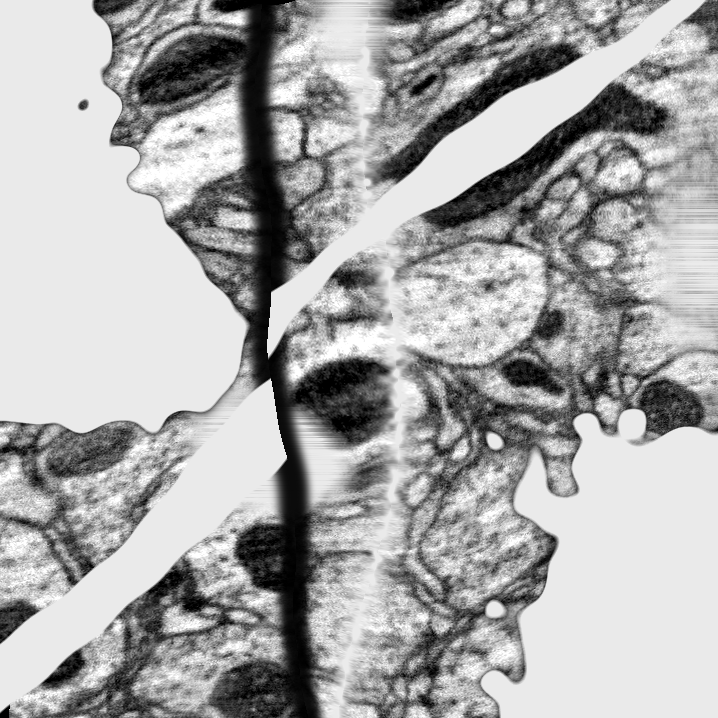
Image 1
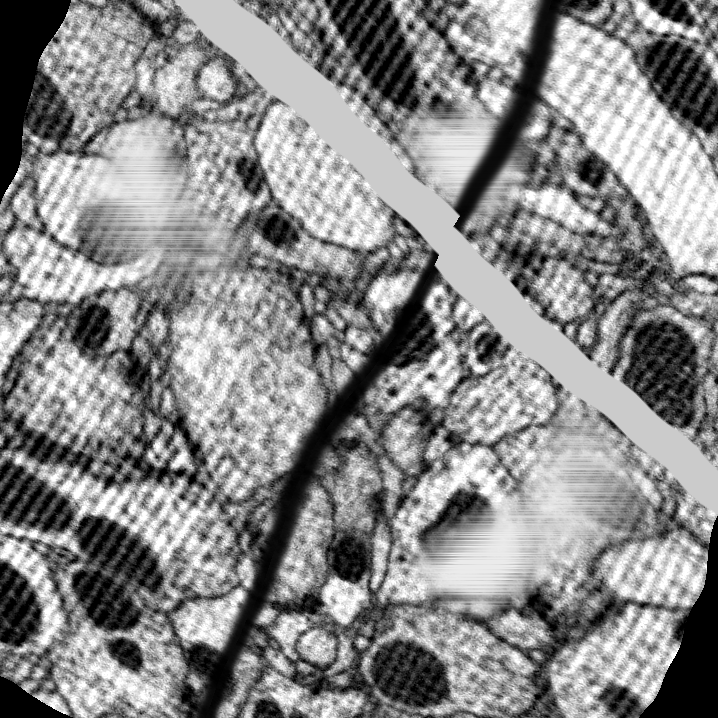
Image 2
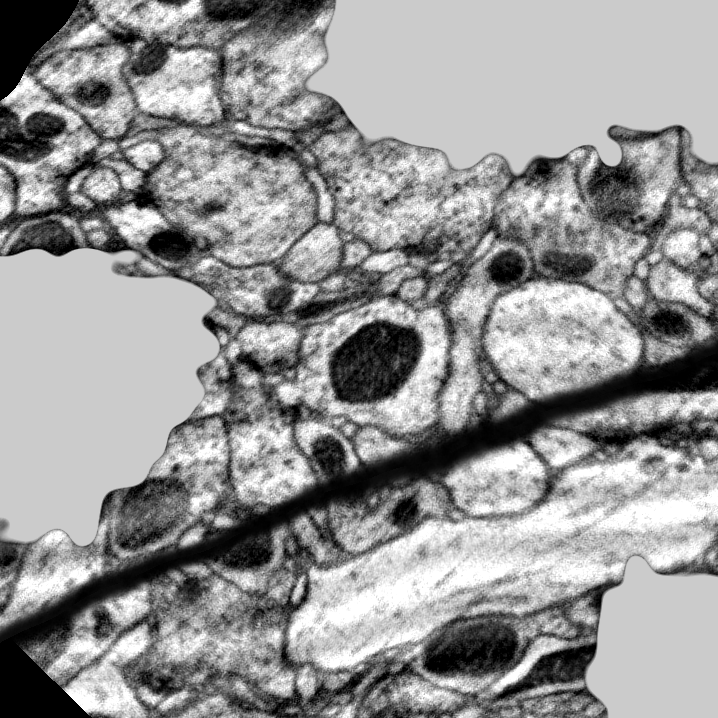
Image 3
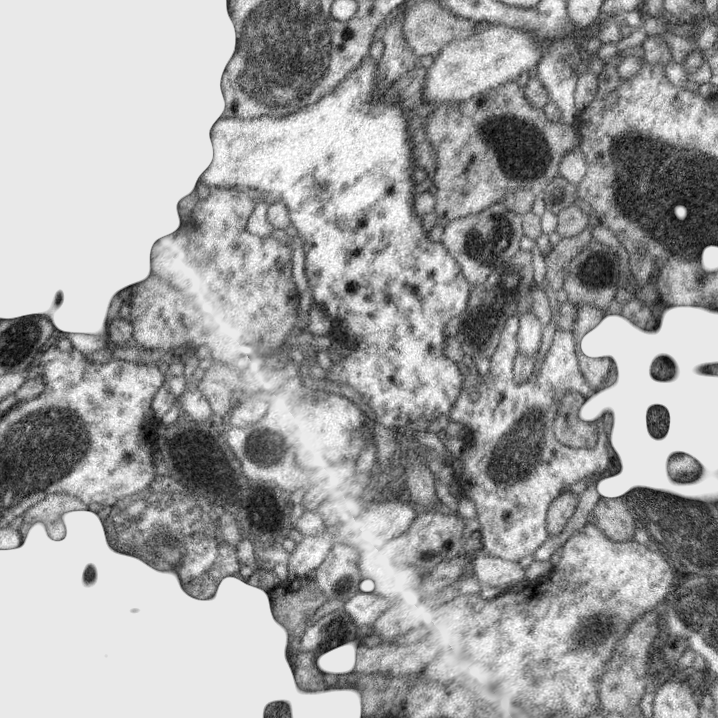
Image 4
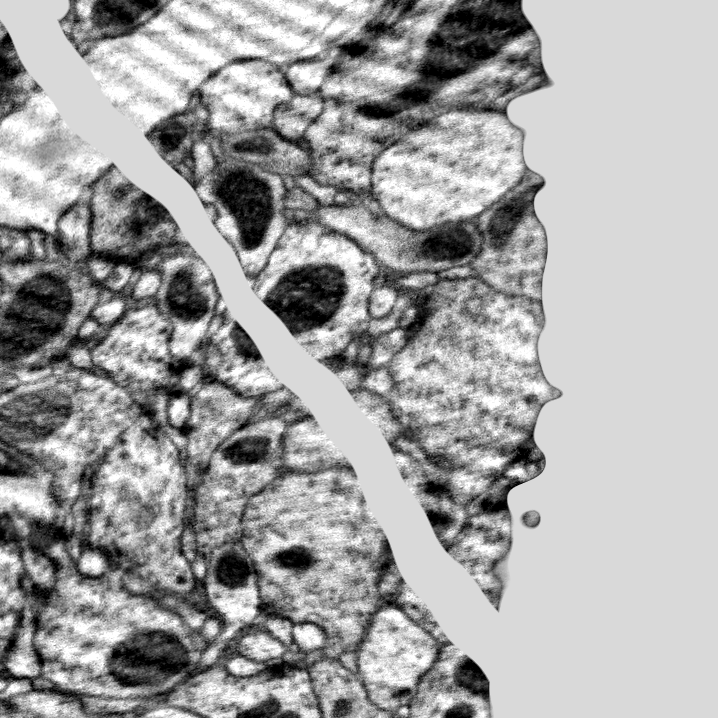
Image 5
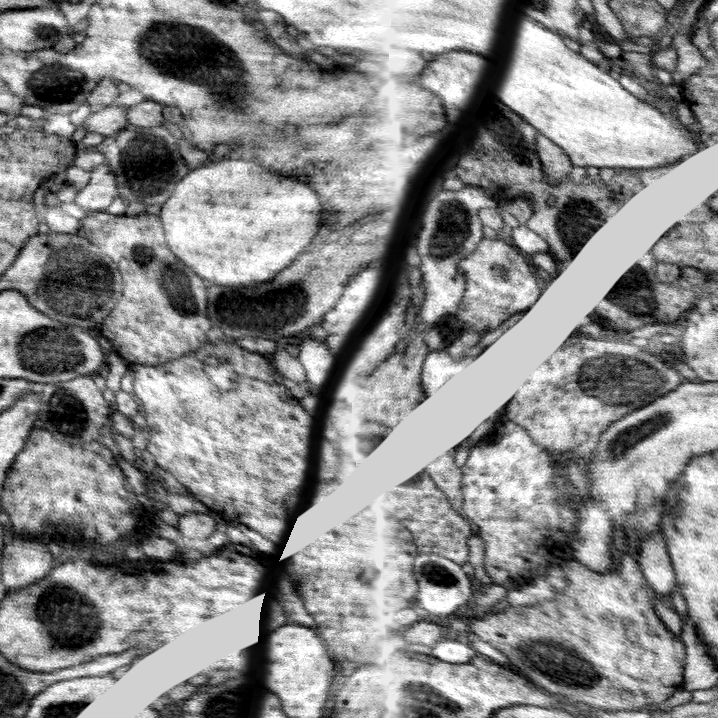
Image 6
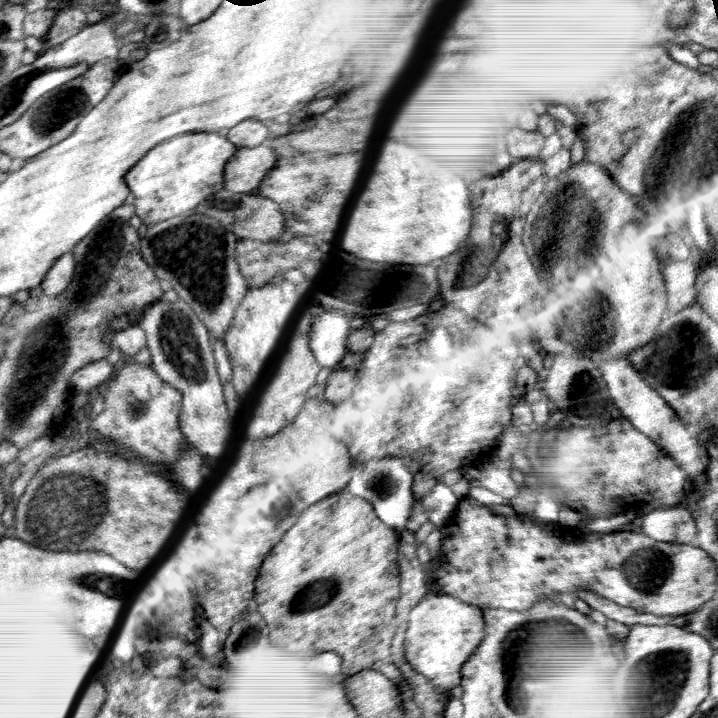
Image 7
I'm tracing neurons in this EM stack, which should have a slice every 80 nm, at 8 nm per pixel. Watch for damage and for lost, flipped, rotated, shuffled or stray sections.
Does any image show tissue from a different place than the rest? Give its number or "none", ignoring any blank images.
4

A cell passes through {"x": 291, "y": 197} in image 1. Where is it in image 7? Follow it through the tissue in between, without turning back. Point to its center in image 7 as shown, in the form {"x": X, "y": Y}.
{"x": 246, "y": 167}

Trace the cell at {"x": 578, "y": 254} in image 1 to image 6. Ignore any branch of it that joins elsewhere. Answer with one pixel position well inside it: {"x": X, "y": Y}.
{"x": 97, "y": 196}

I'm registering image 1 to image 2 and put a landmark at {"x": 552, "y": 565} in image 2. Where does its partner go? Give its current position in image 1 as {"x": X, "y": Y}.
{"x": 121, "y": 522}

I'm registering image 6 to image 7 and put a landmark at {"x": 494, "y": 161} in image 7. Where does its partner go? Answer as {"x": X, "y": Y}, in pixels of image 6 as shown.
{"x": 122, "y": 204}

